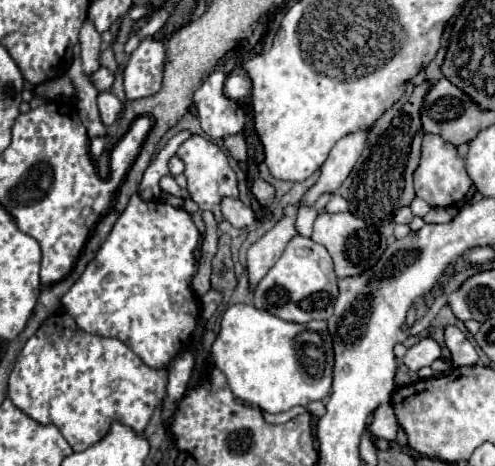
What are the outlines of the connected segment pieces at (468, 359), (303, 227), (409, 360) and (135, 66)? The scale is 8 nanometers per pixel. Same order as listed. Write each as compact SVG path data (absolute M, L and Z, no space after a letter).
M457 326L445 328L445 344L451 350L453 366L467 366L467 364L479 362L479 354L477 354L475 346L469 342L469 338Z
M323 194L323 196L315 202L315 206L311 206L311 208L299 206L299 210L297 210L297 220L295 220L295 230L297 230L301 236L311 236L311 232L313 232L313 222L315 222L317 214L321 214L321 212L325 210L325 206L327 206L327 202L331 200L331 196L333 196L333 194Z
M427 336L427 338L421 338L415 346L411 346L403 358L403 362L411 368L411 370L419 370L423 366L431 366L433 360L437 360L441 356L441 348L439 344Z
M147 36L139 42L137 50L131 54L123 70L127 100L153 96L159 92L163 72L169 62L165 50L167 42L155 36Z

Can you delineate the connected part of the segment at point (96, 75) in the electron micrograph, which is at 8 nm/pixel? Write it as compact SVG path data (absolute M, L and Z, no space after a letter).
M99 68L99 70L95 70L91 76L89 76L89 80L91 80L91 84L99 90L99 92L105 92L105 90L109 90L111 88L111 84L113 84L113 72L109 72L107 68Z

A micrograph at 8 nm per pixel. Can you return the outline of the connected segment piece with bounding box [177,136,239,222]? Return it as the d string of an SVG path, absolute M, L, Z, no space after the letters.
M191 136L189 140L185 140L179 150L177 156L185 162L185 176L187 176L187 190L193 198L193 202L201 208L201 210L211 210L217 218L217 222L221 222L221 212L219 212L219 200L223 196L237 196L237 178L235 172L229 168L227 156L223 154L223 150L205 140L203 136Z

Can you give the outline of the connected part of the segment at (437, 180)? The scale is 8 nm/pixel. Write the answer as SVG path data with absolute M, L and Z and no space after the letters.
M425 134L421 146L421 162L413 178L415 178L415 194L423 198L429 206L453 206L461 202L473 184L465 170L465 158L459 156L457 146L443 140L439 134Z

